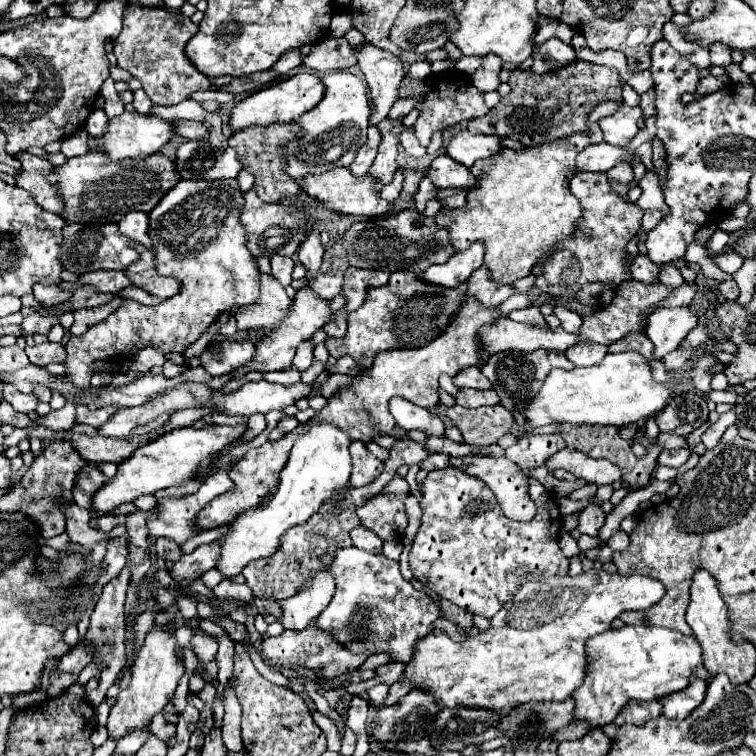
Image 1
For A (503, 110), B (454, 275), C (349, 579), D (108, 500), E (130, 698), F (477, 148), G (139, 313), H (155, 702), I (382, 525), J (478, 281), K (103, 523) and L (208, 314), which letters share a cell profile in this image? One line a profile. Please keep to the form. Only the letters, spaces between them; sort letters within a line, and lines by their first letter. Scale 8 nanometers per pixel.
A
B
C
D
E H
F
G L
I
J
K

